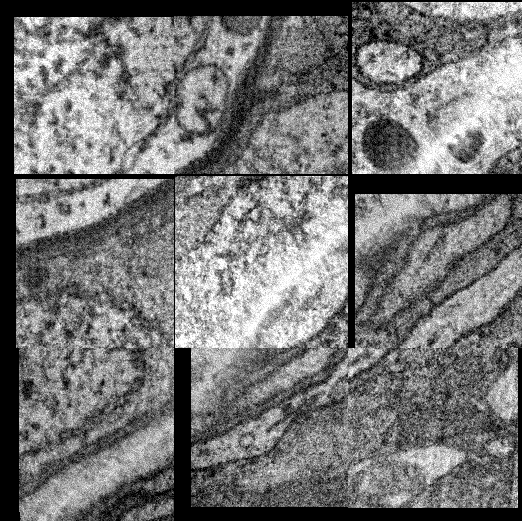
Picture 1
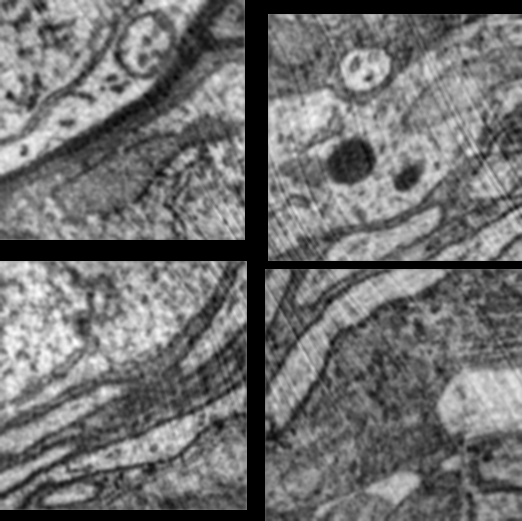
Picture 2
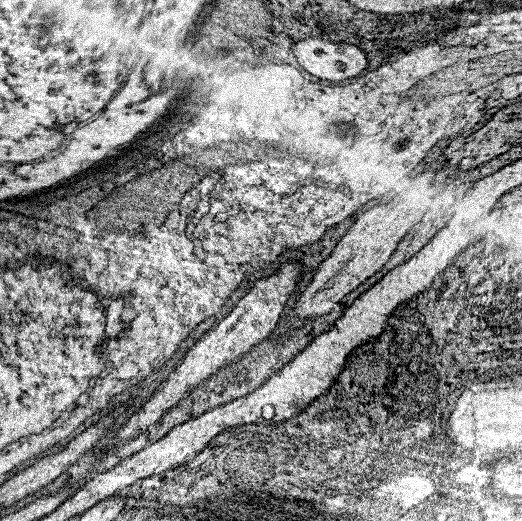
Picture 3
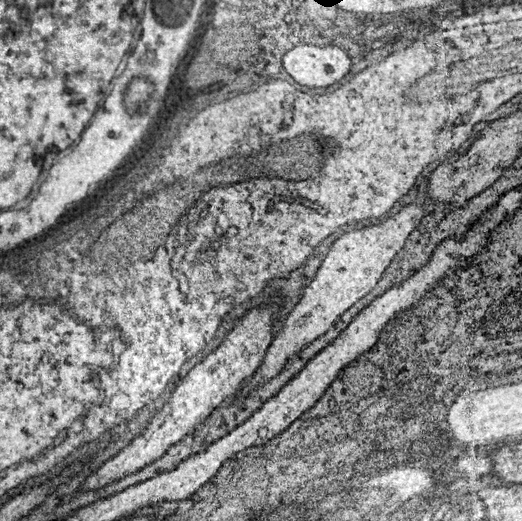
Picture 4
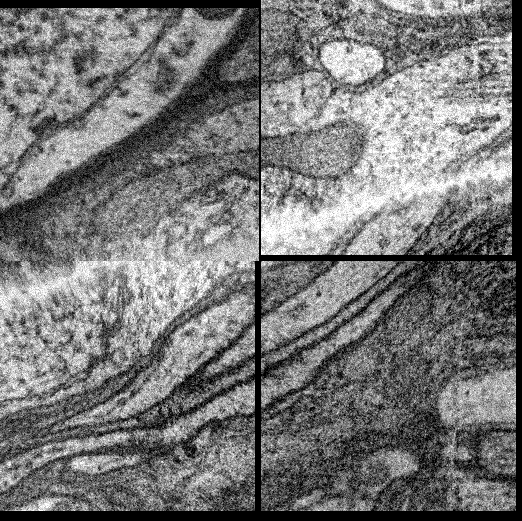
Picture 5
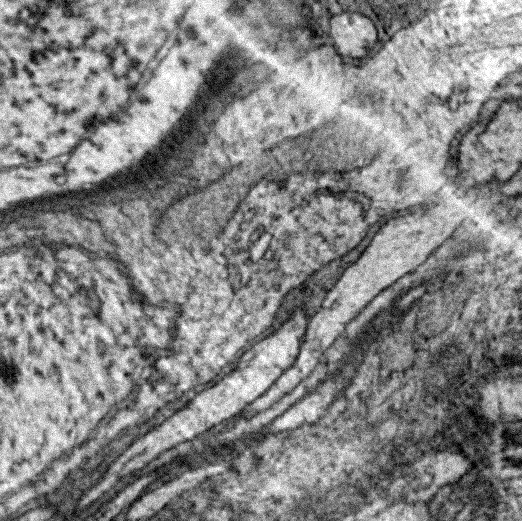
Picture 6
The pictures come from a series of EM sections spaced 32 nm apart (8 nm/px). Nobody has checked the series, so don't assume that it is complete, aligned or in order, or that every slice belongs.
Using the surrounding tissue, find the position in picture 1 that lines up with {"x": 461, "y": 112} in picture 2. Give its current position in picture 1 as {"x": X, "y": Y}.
{"x": 521, "y": 98}

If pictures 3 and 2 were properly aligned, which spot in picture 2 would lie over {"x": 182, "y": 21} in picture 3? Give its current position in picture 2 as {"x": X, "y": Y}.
{"x": 183, "y": 9}

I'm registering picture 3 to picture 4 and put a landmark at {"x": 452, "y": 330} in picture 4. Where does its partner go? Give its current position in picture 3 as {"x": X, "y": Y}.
{"x": 456, "y": 321}

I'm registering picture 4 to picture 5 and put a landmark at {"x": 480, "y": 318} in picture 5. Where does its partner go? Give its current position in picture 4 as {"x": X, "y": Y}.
{"x": 480, "y": 341}

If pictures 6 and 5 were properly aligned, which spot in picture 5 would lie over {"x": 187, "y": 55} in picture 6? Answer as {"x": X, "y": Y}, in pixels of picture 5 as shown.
{"x": 155, "y": 78}

